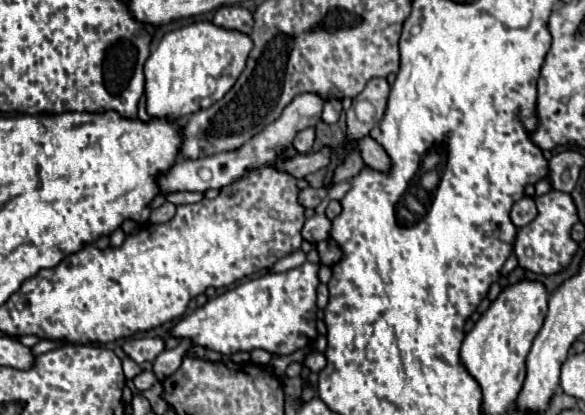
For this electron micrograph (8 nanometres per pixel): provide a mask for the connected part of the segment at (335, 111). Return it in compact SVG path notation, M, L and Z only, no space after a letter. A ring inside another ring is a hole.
M328 99L324 105L324 111L322 111L322 119L326 123L336 123L340 117L340 111L342 111L342 103L338 99Z

